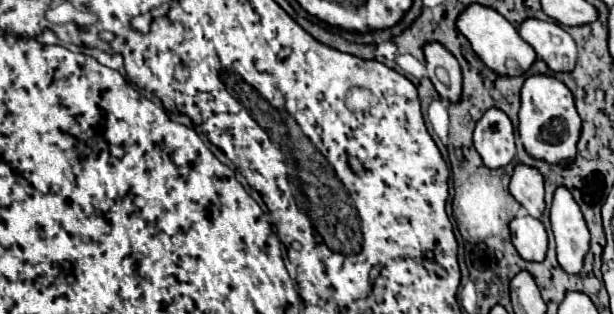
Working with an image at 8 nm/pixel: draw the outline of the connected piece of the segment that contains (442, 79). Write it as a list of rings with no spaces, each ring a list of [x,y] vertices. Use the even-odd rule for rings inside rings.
[[[428,42],[424,46],[424,58],[428,78],[432,80],[438,94],[450,102],[458,102],[462,90],[462,72],[454,54],[448,52],[440,42]]]

